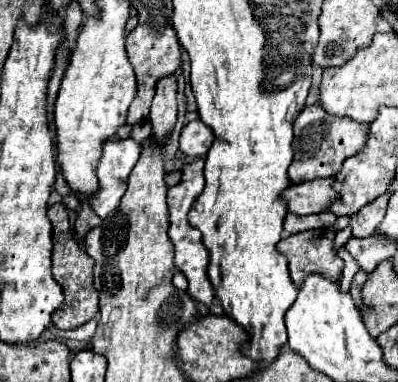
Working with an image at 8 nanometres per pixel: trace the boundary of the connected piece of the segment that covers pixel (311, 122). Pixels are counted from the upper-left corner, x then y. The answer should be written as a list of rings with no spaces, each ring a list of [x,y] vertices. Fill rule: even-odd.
[[[317,105],[305,107],[295,123],[293,123],[293,163],[289,165],[287,177],[291,183],[303,183],[303,181],[313,181],[319,177],[335,177],[335,173],[341,169],[343,161],[347,157],[353,157],[363,149],[367,137],[367,125],[359,125],[347,117],[331,117],[329,113],[323,113]]]

